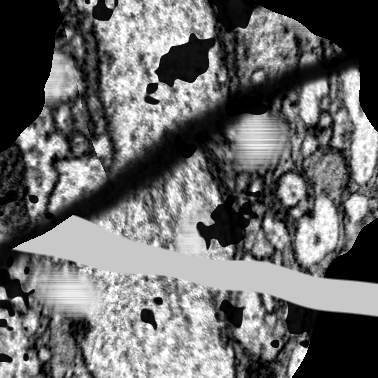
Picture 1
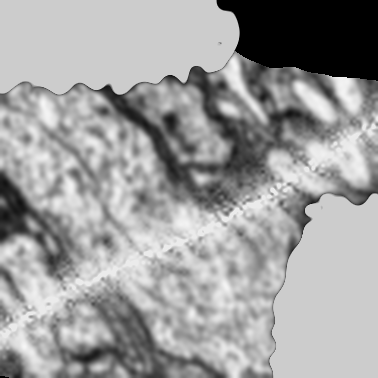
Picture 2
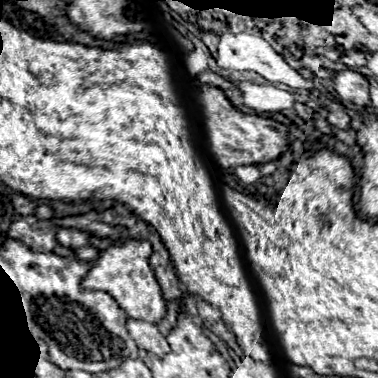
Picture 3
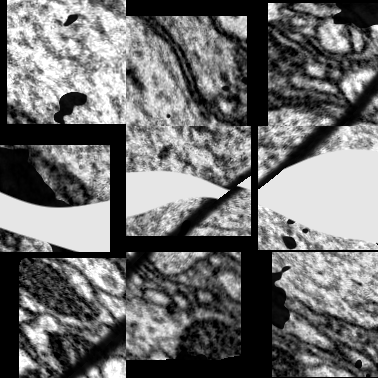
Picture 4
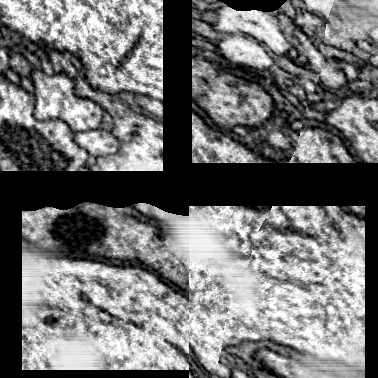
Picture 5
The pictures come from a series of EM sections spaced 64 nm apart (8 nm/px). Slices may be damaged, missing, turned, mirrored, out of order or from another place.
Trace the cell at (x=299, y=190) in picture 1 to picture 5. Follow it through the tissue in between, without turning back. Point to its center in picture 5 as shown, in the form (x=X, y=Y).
(x=331, y=74)

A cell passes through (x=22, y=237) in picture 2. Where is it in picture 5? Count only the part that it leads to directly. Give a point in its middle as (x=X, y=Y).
(x=54, y=97)

